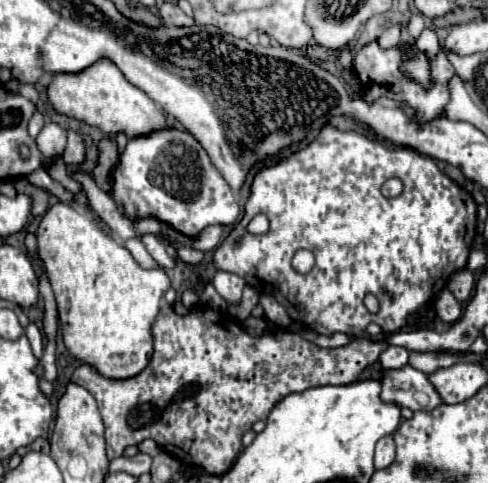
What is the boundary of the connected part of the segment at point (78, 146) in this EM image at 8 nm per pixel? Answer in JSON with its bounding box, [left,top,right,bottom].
[62,129,84,165]

